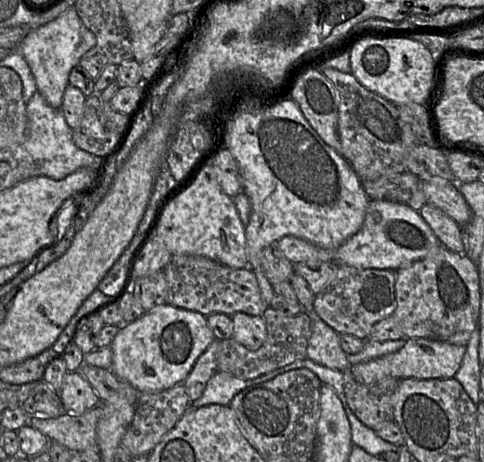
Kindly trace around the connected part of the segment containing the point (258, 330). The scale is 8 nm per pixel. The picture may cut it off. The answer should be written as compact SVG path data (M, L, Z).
M234 313L230 318L233 322L231 339L249 350L257 350L263 345L267 337L267 331L262 316Z

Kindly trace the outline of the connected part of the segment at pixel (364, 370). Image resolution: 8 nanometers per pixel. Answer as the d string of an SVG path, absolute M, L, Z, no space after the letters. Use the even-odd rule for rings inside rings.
M410 338L397 352L368 362L350 365L354 379L361 384L373 384L386 378L396 379L449 379L459 370L466 346L449 344L426 338Z

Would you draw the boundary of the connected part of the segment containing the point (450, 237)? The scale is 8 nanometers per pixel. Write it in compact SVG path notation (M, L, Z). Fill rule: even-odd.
M428 203L419 210L419 213L442 246L457 254L463 252L464 247L461 240L463 228L454 219L438 207Z

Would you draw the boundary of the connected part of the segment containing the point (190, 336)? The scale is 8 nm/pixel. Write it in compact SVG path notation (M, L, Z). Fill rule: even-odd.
M164 303L121 328L111 345L111 371L139 393L163 391L182 384L198 357L215 340L206 316Z

